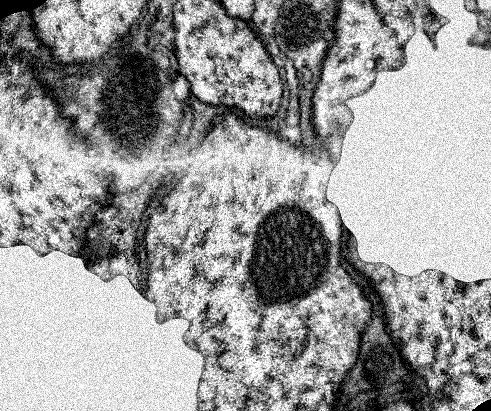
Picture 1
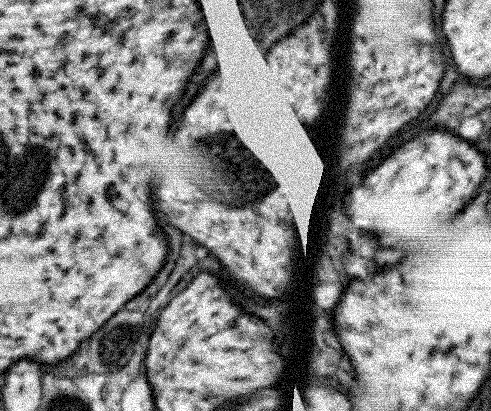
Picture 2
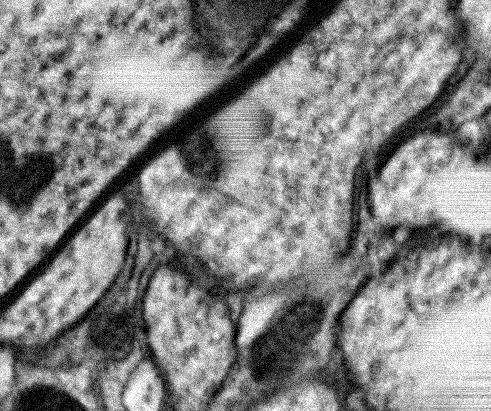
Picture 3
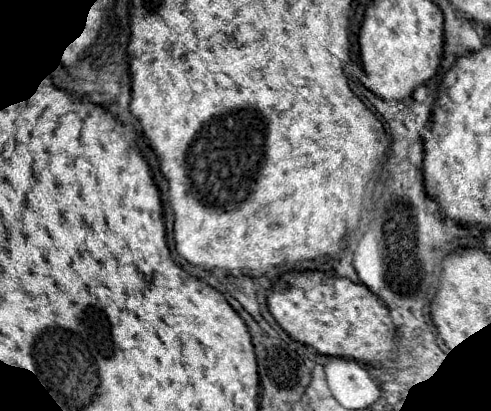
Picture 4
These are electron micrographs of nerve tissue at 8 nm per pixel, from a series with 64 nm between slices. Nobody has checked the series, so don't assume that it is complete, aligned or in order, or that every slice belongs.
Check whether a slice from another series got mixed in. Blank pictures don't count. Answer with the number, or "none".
none

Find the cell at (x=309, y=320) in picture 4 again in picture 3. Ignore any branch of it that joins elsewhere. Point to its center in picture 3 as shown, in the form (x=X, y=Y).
(x=190, y=330)

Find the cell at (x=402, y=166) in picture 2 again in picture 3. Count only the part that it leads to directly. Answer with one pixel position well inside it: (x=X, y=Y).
(x=430, y=175)

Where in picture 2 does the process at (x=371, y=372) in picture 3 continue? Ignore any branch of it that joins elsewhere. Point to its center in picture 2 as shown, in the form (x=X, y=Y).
(x=417, y=347)

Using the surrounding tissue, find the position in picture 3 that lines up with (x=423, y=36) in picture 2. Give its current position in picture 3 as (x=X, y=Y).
(x=433, y=21)

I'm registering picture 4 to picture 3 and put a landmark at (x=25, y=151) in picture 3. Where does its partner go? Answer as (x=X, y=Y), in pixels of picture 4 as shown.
(x=75, y=320)

